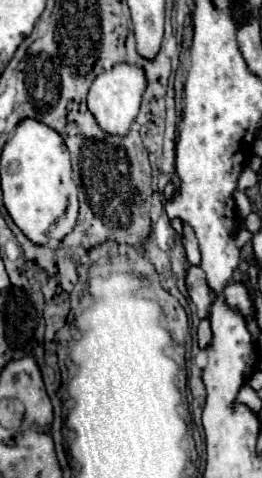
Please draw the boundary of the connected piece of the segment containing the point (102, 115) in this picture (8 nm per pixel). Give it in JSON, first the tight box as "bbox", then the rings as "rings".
{"bbox":[88,63,148,135],"rings":[[[116,63],[110,69],[110,75],[98,75],[96,81],[92,83],[90,93],[88,93],[88,109],[92,111],[98,125],[106,133],[126,135],[132,121],[138,115],[146,87],[148,87],[148,81],[146,81],[146,73],[144,73],[142,67],[130,65],[130,63]]]}

